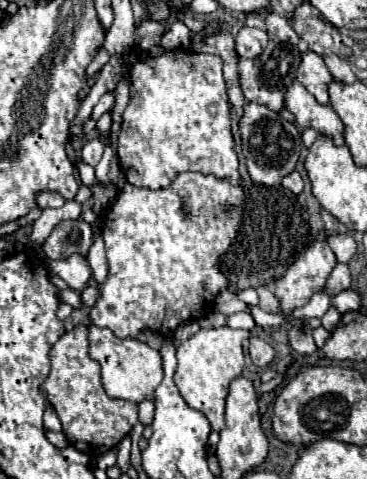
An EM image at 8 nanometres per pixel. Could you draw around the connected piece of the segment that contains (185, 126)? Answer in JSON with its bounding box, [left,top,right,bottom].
[117,45,239,189]

